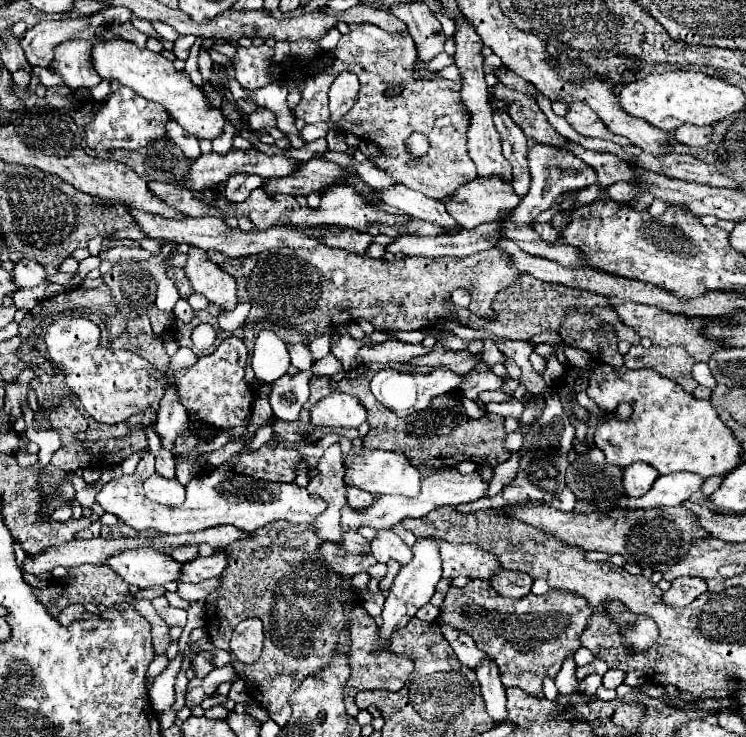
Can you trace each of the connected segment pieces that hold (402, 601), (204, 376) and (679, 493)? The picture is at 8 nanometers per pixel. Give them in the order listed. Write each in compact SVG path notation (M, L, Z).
M427 537L427 539L417 539L417 543L413 545L413 561L405 567L401 567L397 579L393 581L393 587L389 589L385 607L383 607L383 625L379 627L379 637L383 641L391 641L391 635L405 627L415 613L431 601L433 593L435 593L435 585L441 579L441 561L439 561L439 551L437 551L437 539L435 537Z
M227 337L211 353L201 357L191 369L175 375L175 383L181 393L181 403L195 417L201 417L207 425L213 425L221 431L233 431L233 439L239 439L251 421L253 393L249 391L243 369L247 361L247 347L239 337Z
M681 471L681 473L669 473L669 475L661 475L655 485L651 487L651 491L639 499L631 499L631 497L621 497L617 501L619 507L629 507L629 509L653 509L653 507L675 507L681 505L683 501L687 501L695 491L699 491L703 487L703 477L689 473L689 471Z

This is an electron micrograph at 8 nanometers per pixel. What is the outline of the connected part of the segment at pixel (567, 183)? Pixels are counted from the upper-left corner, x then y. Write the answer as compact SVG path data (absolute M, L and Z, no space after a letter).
M533 145L529 149L529 167L531 167L531 189L527 193L527 197L523 197L521 205L513 211L511 217L505 217L513 223L521 223L521 225L531 225L535 221L535 217L549 209L551 203L565 191L571 189L583 189L589 185L597 185L597 173L593 167L589 167L587 163L583 163L579 157L575 157L569 149L563 147L551 147L551 145Z

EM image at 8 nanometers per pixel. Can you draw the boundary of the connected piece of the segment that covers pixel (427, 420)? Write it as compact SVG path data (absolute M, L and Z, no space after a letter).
M361 365L361 367L349 371L337 383L337 389L341 393L357 397L369 411L371 431L363 439L363 447L403 453L411 461L411 465L417 467L419 471L423 471L425 475L431 475L431 473L447 469L447 467L457 467L457 463L463 459L471 459L479 465L493 465L493 467L503 463L505 459L509 459L511 453L503 445L505 429L497 427L497 415L487 413L481 419L471 419L461 405L459 393L451 391L451 393L435 397L435 401L431 401L431 405L423 411L423 415L399 419L399 417L395 417L395 413L391 413L389 409L383 409L383 405L379 405L379 401L373 399L373 393L369 391L371 375L373 375L373 371L365 365Z

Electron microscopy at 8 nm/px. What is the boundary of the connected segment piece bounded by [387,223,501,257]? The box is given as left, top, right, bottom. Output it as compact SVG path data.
M487 223L479 225L473 231L461 229L457 235L439 235L439 237L399 237L387 251L393 255L406 251L409 256L426 257L469 257L483 249L491 247L491 237L501 237L499 225Z

